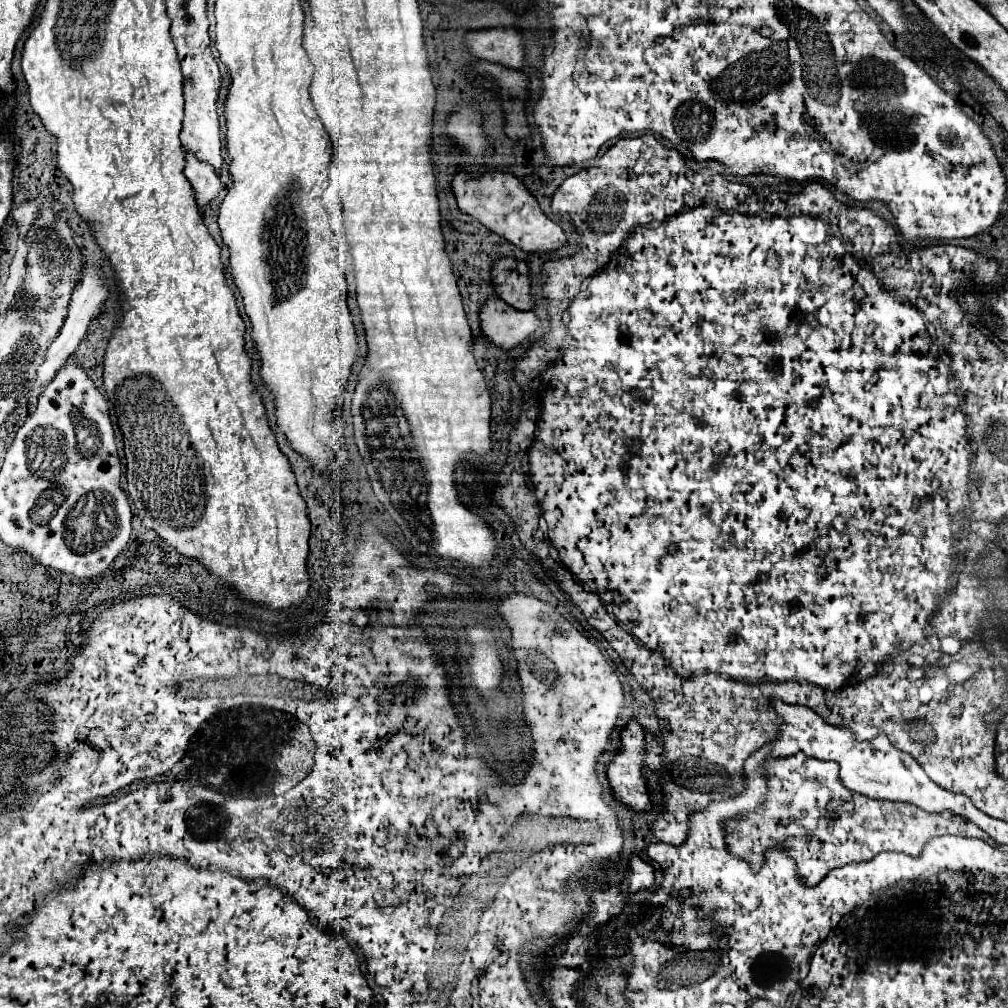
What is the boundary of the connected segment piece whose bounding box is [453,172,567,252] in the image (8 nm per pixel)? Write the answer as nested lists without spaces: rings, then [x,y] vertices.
[[[459,172],[453,180],[453,192],[461,212],[477,218],[483,226],[507,238],[515,246],[527,252],[553,252],[561,250],[567,244],[567,236],[561,226],[543,214],[535,196],[523,186],[519,178],[507,172],[489,172],[477,180]]]

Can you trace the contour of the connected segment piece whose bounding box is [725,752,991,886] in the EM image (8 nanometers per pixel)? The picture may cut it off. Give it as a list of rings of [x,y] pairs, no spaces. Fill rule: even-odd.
[[[803,752],[773,760],[767,768],[767,806],[753,814],[743,814],[725,822],[729,850],[735,856],[745,858],[753,870],[761,868],[765,850],[775,844],[781,844],[789,856],[797,860],[801,878],[815,886],[829,870],[853,862],[867,862],[883,850],[919,856],[935,834],[963,834],[991,842],[981,828],[969,824],[969,820],[953,812],[929,814],[915,804],[881,802],[857,794],[841,784],[839,764],[817,758],[813,758],[813,800],[797,800],[797,796],[793,796],[793,788],[797,788],[797,784],[793,784],[793,776],[801,776],[801,768],[805,768]]]

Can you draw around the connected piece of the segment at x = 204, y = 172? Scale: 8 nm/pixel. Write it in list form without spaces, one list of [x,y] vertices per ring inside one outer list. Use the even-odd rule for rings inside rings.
[[[191,154],[187,156],[185,176],[187,176],[187,180],[193,188],[193,196],[195,196],[195,202],[199,206],[199,210],[203,210],[223,190],[223,184],[217,178],[217,174],[213,172],[213,166],[197,160]]]

